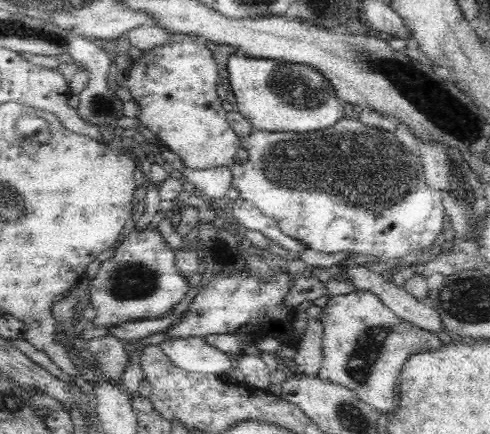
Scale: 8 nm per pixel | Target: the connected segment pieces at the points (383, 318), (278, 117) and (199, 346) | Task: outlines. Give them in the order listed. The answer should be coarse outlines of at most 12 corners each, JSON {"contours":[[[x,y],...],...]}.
{"contours":[[[372,291],[331,294],[317,376],[380,413],[435,334]],[[229,56],[234,108],[258,131],[346,117],[318,69]],[[174,337],[159,345],[186,372],[230,372],[235,357],[205,337]]]}

